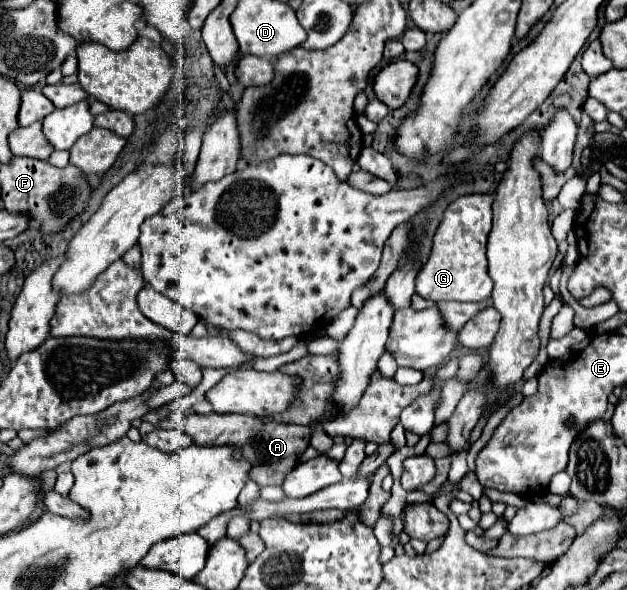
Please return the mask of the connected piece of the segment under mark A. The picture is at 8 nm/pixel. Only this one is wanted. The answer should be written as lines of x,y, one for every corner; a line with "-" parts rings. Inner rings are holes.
191,414
183,416
181,428
195,440
195,444
201,446
235,446
241,448
241,456
253,464
249,472
251,480
255,480
259,486
279,486
287,472
291,472
299,456
305,452
311,440
311,428
299,426
299,424
283,424
275,420
261,420
257,416
245,416
245,414

